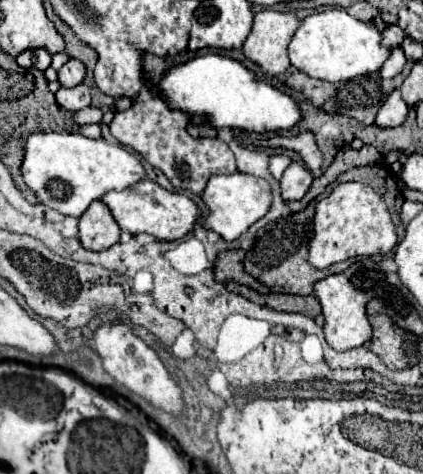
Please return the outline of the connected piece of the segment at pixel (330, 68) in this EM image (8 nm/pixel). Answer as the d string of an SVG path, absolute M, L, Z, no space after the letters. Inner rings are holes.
M325 9L305 17L289 45L289 59L301 73L325 81L351 81L355 77L379 73L393 47L383 45L383 33L363 23L343 9Z

